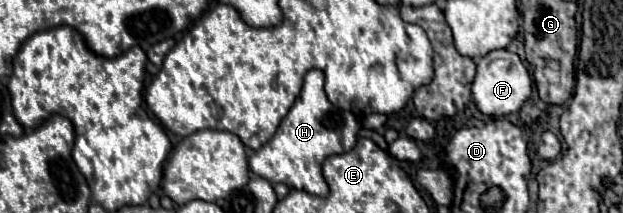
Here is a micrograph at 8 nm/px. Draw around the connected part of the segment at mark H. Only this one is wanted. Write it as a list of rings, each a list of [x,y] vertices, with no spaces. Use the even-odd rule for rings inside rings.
[[[310,70],[304,76],[300,102],[296,102],[284,116],[274,138],[248,158],[250,170],[268,182],[282,182],[290,188],[304,190],[314,196],[326,196],[328,184],[322,176],[322,162],[326,156],[348,152],[356,144],[358,130],[360,122],[356,116],[332,114],[332,104],[324,92],[324,72]]]

